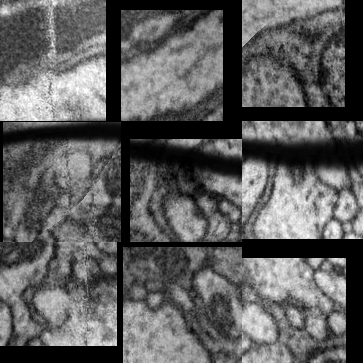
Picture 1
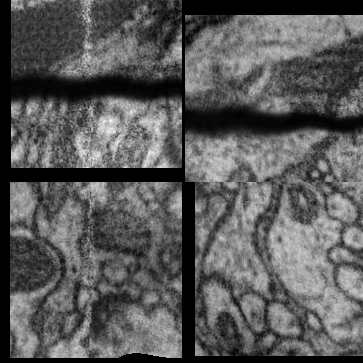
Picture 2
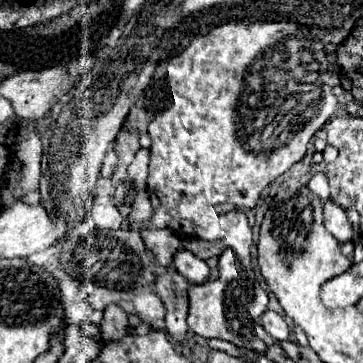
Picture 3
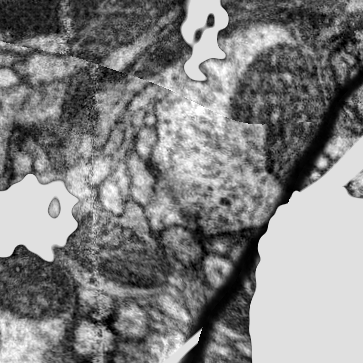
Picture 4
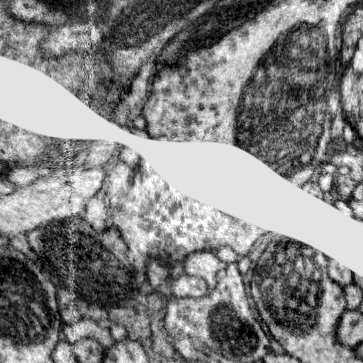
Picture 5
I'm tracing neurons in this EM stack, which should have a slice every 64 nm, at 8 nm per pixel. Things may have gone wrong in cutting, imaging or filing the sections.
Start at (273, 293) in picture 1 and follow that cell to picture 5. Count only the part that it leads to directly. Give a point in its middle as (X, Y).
(282, 284)

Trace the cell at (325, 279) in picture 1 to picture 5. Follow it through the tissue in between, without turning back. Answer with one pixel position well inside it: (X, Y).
(353, 327)

